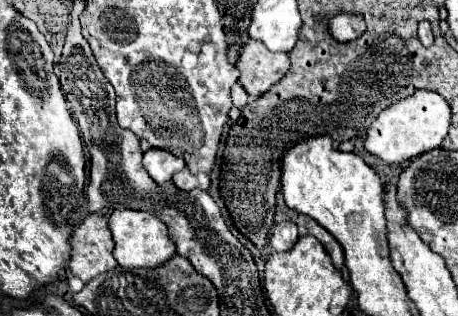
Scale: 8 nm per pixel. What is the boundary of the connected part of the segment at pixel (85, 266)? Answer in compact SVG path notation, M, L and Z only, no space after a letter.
M110 209L90 213L72 235L72 259L68 269L84 283L118 265L112 257L114 239L108 227L108 213Z

